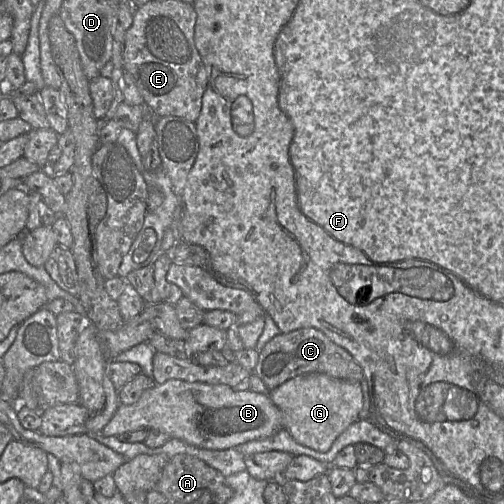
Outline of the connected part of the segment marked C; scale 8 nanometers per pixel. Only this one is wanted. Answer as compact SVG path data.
M312 327L281 332L273 337L259 352L254 373L269 391L291 378L309 373L323 373L334 378L359 382L364 378L363 369L346 349Z

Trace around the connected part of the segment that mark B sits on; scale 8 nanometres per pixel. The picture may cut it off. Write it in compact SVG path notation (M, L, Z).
M171 379L145 390L134 404L120 404L101 434L118 436L142 428L165 432L198 448L224 450L269 437L283 427L282 414L268 394L250 389L236 391L225 384Z

